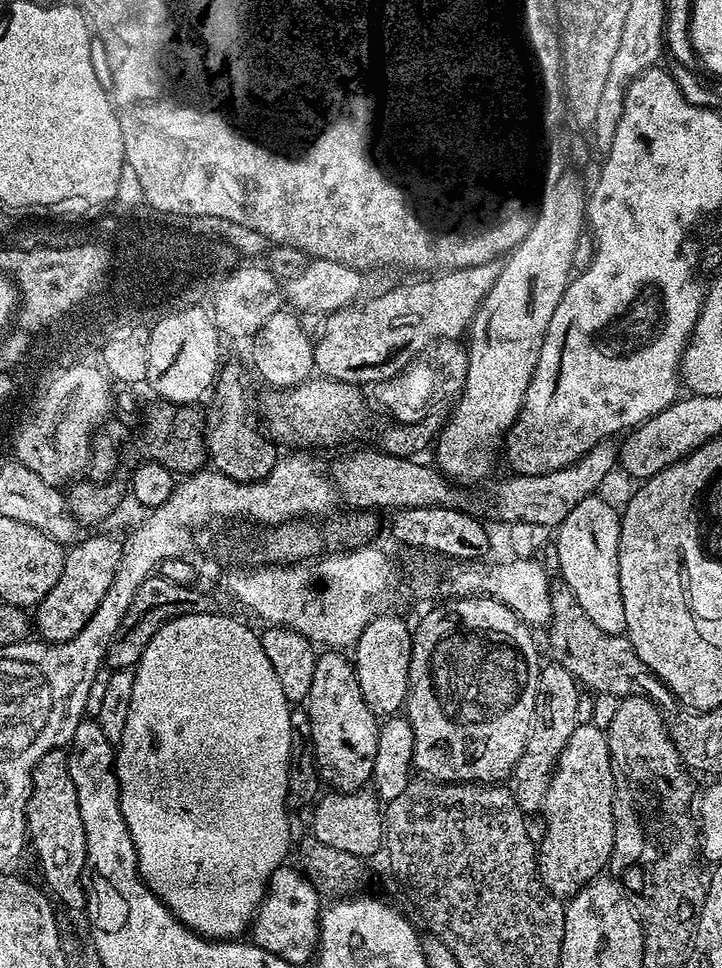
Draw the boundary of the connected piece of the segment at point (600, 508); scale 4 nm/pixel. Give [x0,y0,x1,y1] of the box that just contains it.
[556,494,626,636]

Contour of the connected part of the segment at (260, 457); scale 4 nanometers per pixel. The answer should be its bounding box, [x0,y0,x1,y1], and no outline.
[206,363,278,484]

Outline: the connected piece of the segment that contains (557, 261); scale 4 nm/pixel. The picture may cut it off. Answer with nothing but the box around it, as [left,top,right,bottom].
[434,226,575,481]

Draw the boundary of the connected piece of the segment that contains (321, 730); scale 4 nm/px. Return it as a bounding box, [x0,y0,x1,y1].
[306,650,380,792]

